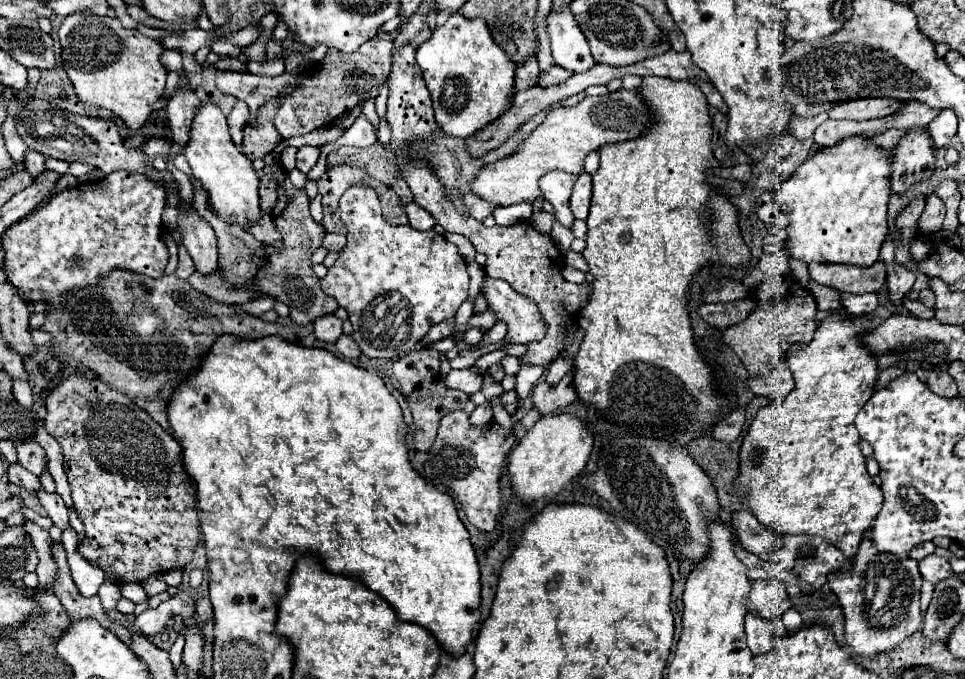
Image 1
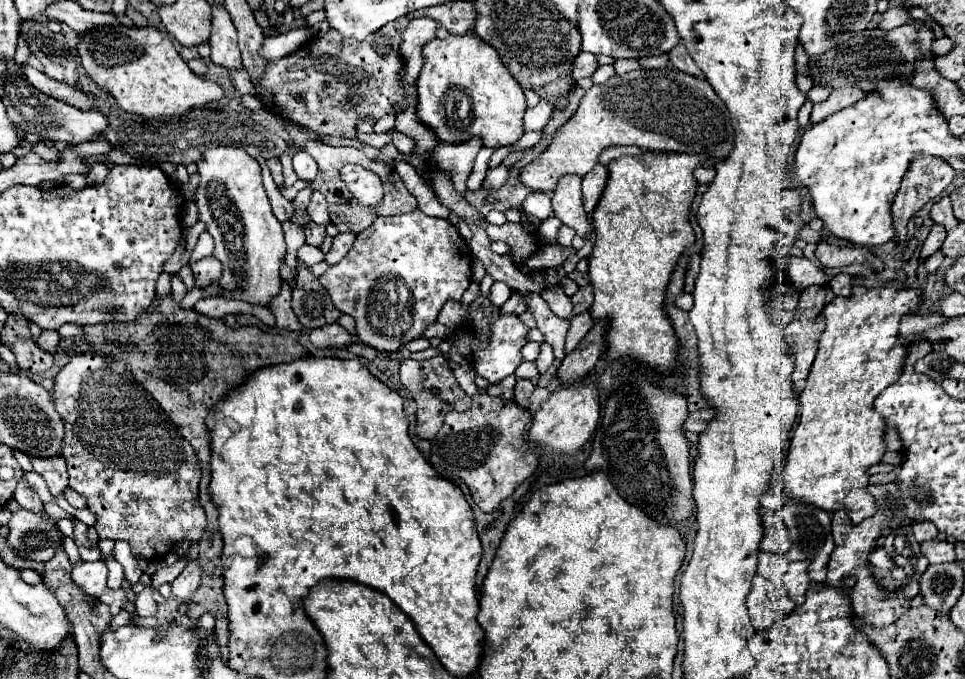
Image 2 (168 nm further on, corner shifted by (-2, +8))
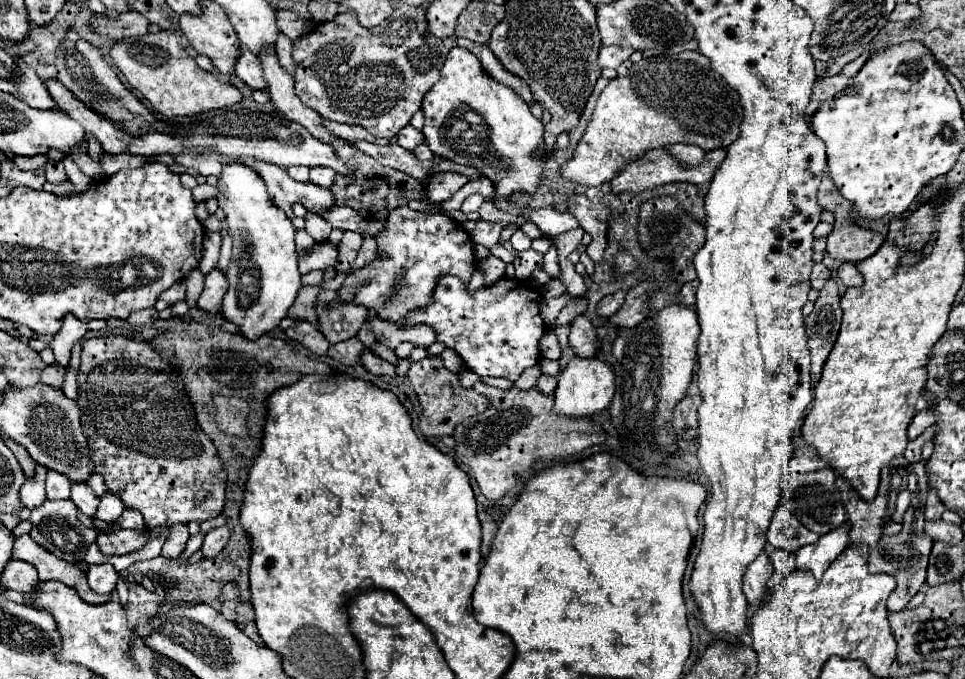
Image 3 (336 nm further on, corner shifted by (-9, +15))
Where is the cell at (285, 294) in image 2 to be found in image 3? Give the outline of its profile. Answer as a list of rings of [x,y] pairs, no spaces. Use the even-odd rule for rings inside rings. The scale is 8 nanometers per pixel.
[[[302,321],[298,323],[298,327],[292,327],[286,331],[288,339],[292,341],[298,341],[300,345],[304,345],[308,351],[316,353],[316,355],[326,355],[328,353],[328,347],[330,343],[326,341],[326,337],[314,327],[310,325],[308,321]]]

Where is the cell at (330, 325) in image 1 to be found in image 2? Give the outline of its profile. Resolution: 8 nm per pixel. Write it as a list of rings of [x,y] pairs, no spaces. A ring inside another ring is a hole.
[[[337,322],[329,324],[327,328],[313,328],[309,338],[311,338],[313,346],[317,346],[317,348],[341,348],[353,340],[349,336],[349,332],[343,326],[339,326]]]

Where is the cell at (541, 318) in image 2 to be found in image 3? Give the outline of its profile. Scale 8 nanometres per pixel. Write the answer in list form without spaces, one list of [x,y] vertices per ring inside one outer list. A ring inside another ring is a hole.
[[[580,315],[572,321],[570,347],[574,347],[574,353],[578,353],[580,357],[594,357],[594,353],[600,351],[596,327],[584,315]]]

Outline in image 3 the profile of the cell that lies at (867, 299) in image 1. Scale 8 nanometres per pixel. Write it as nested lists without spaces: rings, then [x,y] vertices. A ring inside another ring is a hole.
[[[842,263],[840,267],[838,267],[838,277],[844,281],[844,285],[848,285],[848,287],[856,287],[856,285],[862,285],[864,283],[864,279],[862,279],[862,275],[860,275],[860,271],[856,269],[856,265],[854,263]]]

